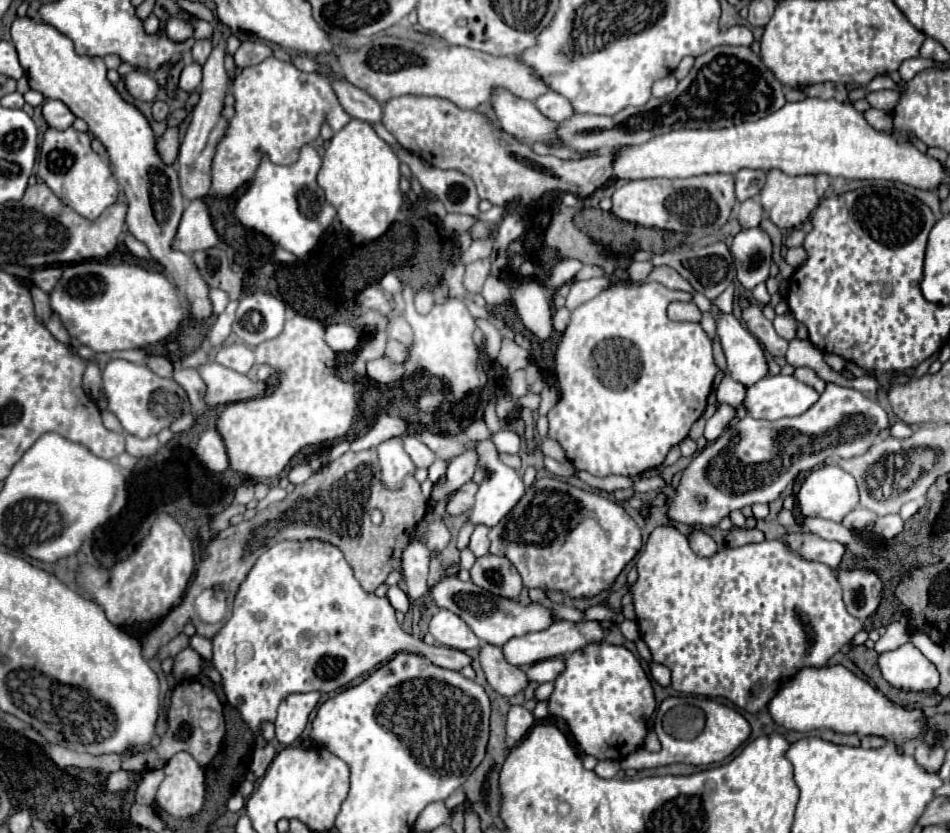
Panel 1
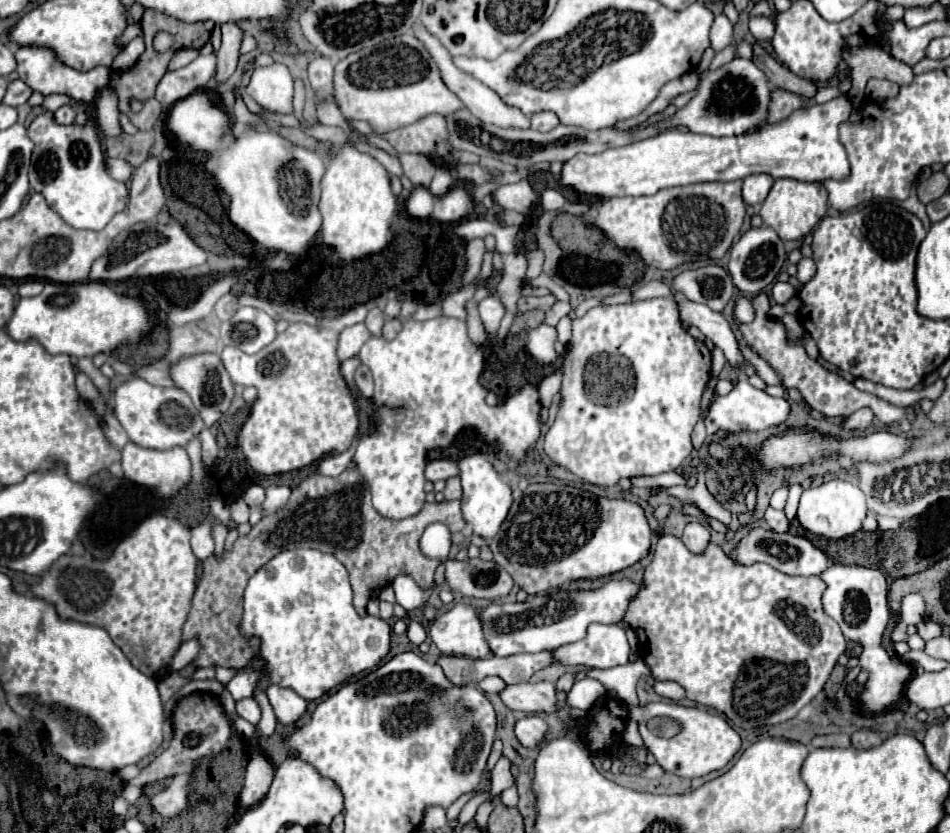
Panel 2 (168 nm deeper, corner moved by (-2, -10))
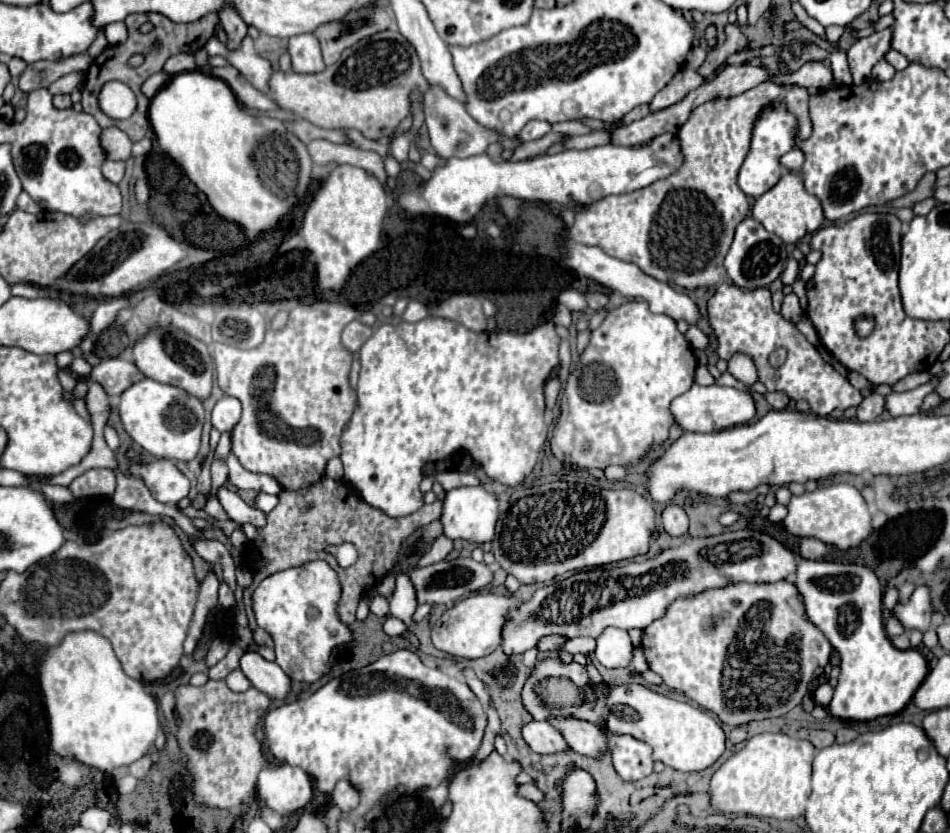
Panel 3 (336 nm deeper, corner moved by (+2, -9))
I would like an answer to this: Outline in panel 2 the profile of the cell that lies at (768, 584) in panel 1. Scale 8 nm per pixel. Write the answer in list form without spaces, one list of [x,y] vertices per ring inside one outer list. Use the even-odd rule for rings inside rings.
[[[663,534],[657,542],[651,564],[645,568],[643,582],[645,582],[645,588],[633,598],[633,604],[629,606],[625,622],[637,632],[639,652],[643,654],[645,664],[651,668],[651,676],[655,676],[655,680],[659,682],[671,680],[671,682],[681,684],[687,690],[689,700],[723,712],[731,720],[731,724],[737,728],[757,728],[757,726],[781,724],[785,720],[795,718],[797,712],[823,690],[823,684],[827,682],[833,666],[837,664],[837,658],[847,648],[847,640],[845,636],[841,636],[839,624],[835,620],[829,620],[829,616],[825,616],[821,608],[821,588],[825,588],[825,584],[821,584],[817,576],[807,576],[807,578],[805,576],[785,576],[783,572],[769,568],[769,564],[753,564],[745,568],[741,564],[733,564],[733,560],[729,560],[725,552],[715,544],[709,544],[709,548],[701,554],[691,554],[679,538]]]

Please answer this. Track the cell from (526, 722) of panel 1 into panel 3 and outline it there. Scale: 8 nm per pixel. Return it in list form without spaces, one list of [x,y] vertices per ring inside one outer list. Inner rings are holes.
[[[529,721],[523,725],[521,735],[525,743],[535,751],[535,753],[557,753],[567,749],[565,739],[557,729],[553,729],[547,721]]]

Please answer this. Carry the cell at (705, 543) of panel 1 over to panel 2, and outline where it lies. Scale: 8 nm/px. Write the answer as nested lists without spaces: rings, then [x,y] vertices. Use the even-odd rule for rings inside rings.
[[[691,522],[685,526],[681,540],[693,554],[701,554],[701,552],[705,552],[705,548],[709,544],[709,530],[707,530],[707,526],[703,526],[699,522]]]

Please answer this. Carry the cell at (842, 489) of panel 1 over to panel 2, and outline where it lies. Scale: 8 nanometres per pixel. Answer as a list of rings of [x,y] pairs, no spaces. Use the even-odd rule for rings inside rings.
[[[833,478],[829,482],[823,482],[821,486],[811,486],[803,490],[799,510],[797,510],[797,520],[801,522],[803,528],[807,528],[817,536],[825,536],[833,540],[853,536],[857,530],[863,528],[865,516],[867,516],[865,494],[855,482],[841,480],[841,478]]]

